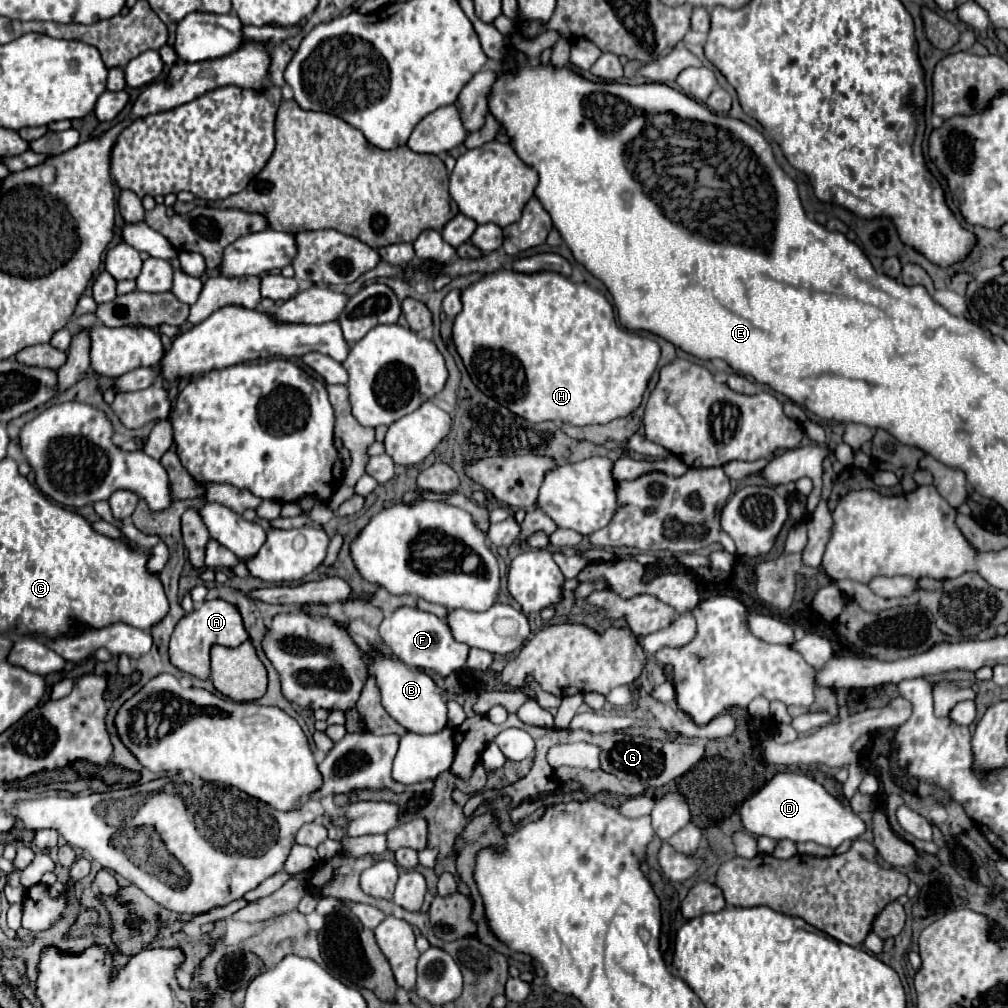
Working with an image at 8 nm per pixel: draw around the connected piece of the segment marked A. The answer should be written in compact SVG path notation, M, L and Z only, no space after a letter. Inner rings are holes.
M217 598L217 600L205 600L197 610L185 614L177 626L175 632L171 636L171 646L169 646L169 656L173 660L173 664L187 672L193 674L201 680L209 678L209 648L213 644L221 644L221 646L229 646L235 648L241 642L245 642L249 638L247 630L243 628L243 618L237 610L237 606Z

